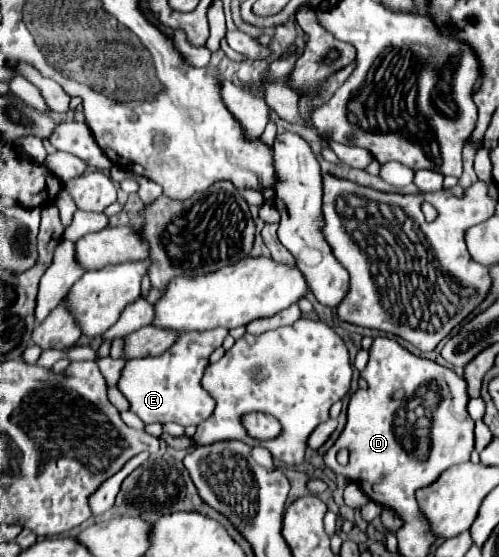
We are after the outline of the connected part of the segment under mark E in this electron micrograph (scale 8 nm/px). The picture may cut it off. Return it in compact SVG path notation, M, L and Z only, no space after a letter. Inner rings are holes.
M223 328L195 334L179 334L175 344L163 354L135 358L127 362L121 370L117 388L131 404L129 410L135 412L145 424L177 422L181 426L197 426L199 422L209 418L215 408L215 400L201 388L199 380L205 366L209 364L211 352L223 344L227 334L229 330Z

